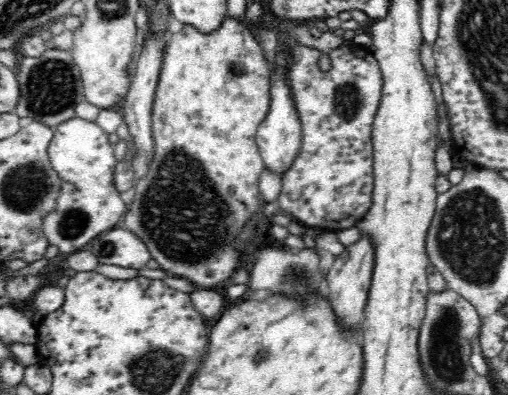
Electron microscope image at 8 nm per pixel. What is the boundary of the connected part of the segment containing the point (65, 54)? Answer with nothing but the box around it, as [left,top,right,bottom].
[16,47,87,128]

